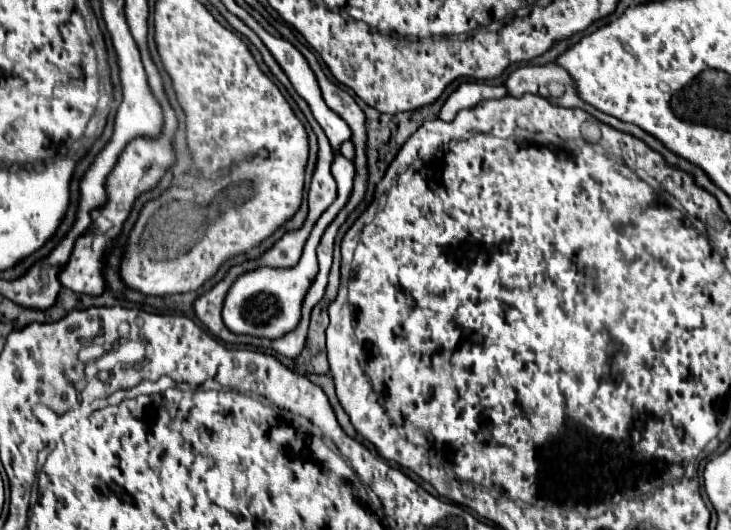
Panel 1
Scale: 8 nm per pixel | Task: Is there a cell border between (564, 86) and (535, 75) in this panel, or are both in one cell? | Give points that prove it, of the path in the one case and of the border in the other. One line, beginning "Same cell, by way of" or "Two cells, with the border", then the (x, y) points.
Same cell, by way of (552, 76)

